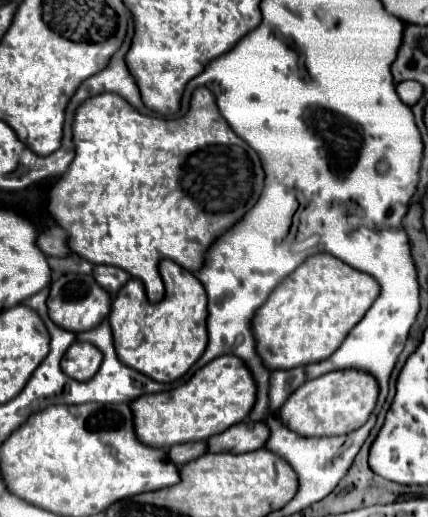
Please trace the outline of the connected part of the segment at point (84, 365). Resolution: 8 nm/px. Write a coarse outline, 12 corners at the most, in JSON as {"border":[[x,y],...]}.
{"border":[[74,342],[62,370],[90,380],[104,354],[90,342]]}

